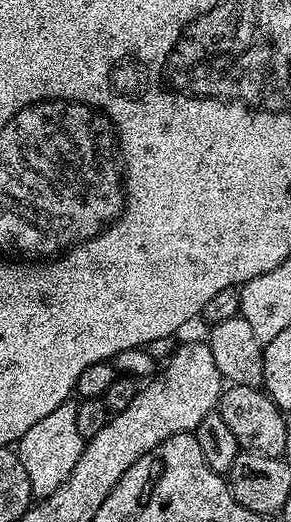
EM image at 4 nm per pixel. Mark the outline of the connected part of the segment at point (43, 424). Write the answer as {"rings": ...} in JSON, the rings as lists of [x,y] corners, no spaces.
{"rings":[[[66,401],[56,411],[44,415],[40,423],[28,427],[24,435],[16,442],[16,452],[20,463],[24,463],[24,471],[28,471],[28,483],[32,483],[35,498],[50,497],[58,487],[72,475],[72,467],[80,459],[84,442],[76,427],[76,404]]]}

